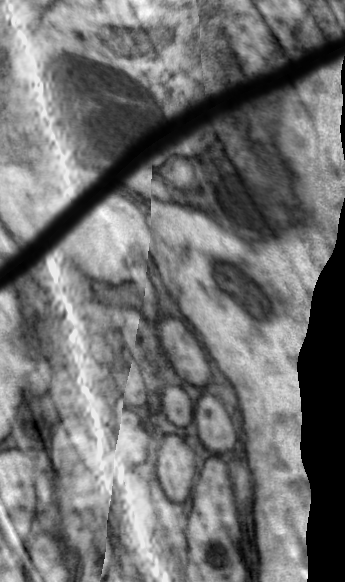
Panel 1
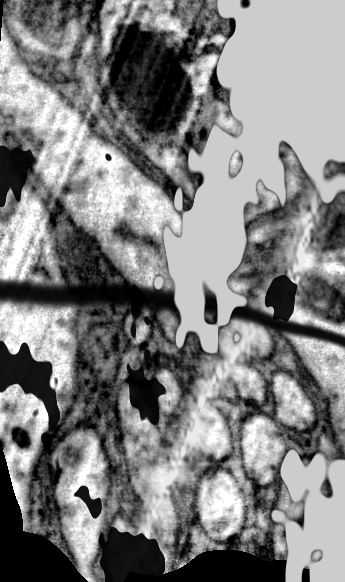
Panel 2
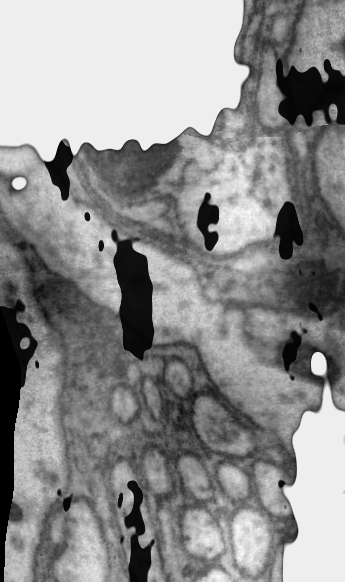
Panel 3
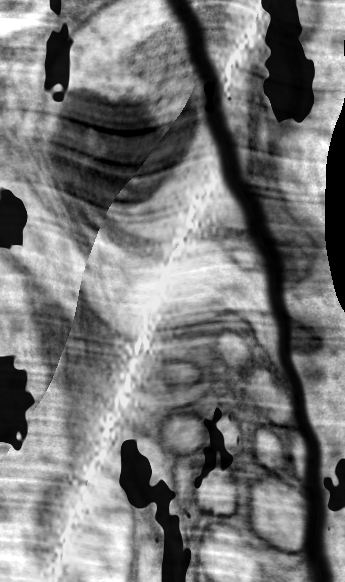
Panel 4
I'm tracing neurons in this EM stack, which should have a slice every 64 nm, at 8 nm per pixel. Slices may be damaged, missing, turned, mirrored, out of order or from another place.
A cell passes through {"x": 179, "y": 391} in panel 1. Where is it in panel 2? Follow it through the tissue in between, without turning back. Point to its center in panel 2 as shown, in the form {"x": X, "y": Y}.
{"x": 252, "y": 387}

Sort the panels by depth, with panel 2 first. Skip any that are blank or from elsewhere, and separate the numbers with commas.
2, 3, 4, 1

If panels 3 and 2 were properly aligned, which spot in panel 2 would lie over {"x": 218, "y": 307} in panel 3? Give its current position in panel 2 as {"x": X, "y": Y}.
{"x": 241, "y": 281}

